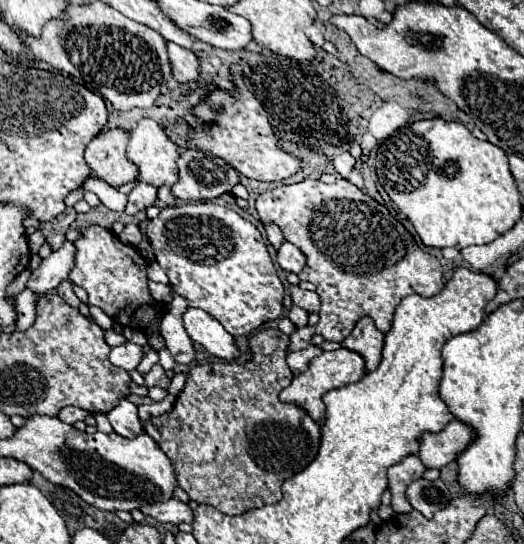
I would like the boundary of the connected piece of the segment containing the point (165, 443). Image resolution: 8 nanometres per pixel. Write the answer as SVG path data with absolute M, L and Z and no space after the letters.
M261 330L249 340L253 358L247 364L217 362L195 366L185 378L185 388L173 402L173 408L151 418L161 432L161 450L175 466L177 486L181 486L197 504L209 504L223 514L235 516L245 510L275 504L281 500L281 484L301 472L317 456L321 442L321 426L311 416L293 404L283 404L279 392L291 384L291 370L285 362L289 336L281 330Z

